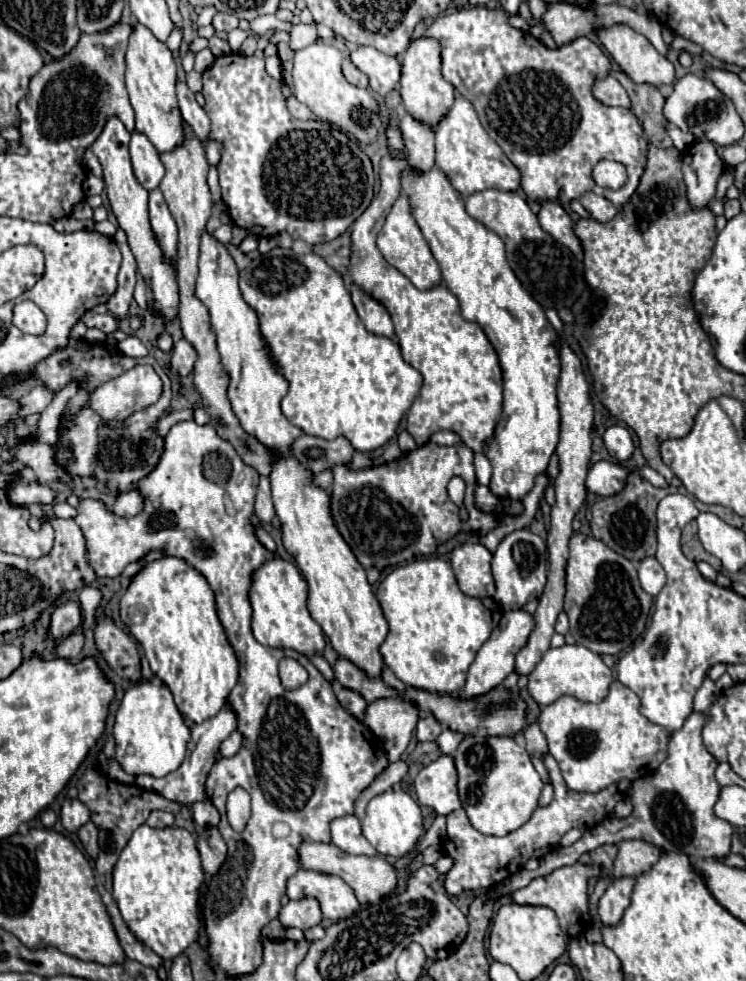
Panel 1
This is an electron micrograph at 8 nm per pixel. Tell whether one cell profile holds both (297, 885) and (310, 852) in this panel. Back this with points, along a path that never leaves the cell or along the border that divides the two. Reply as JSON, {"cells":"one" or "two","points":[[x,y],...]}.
{"cells":"two","points":[[302,868],[317,871],[317,873],[337,875],[337,877],[343,879],[353,889],[361,907]]}

